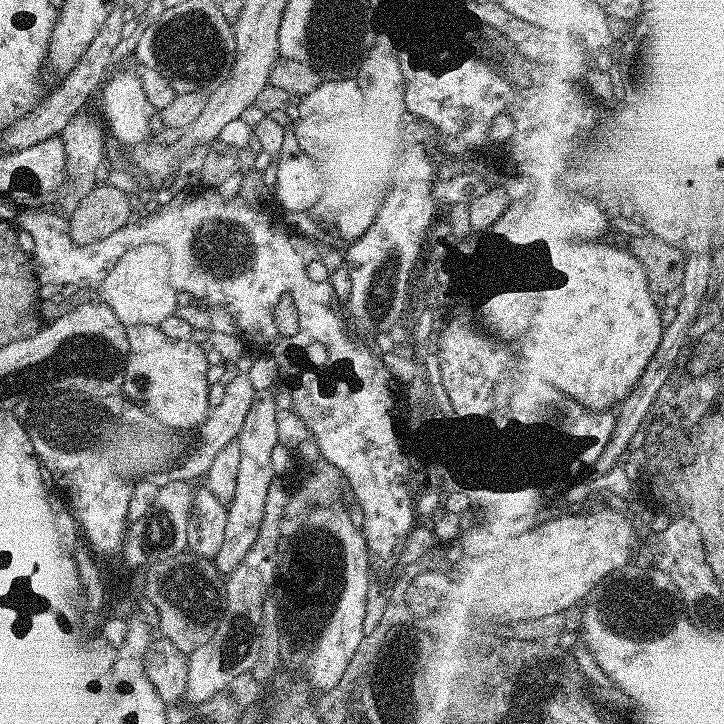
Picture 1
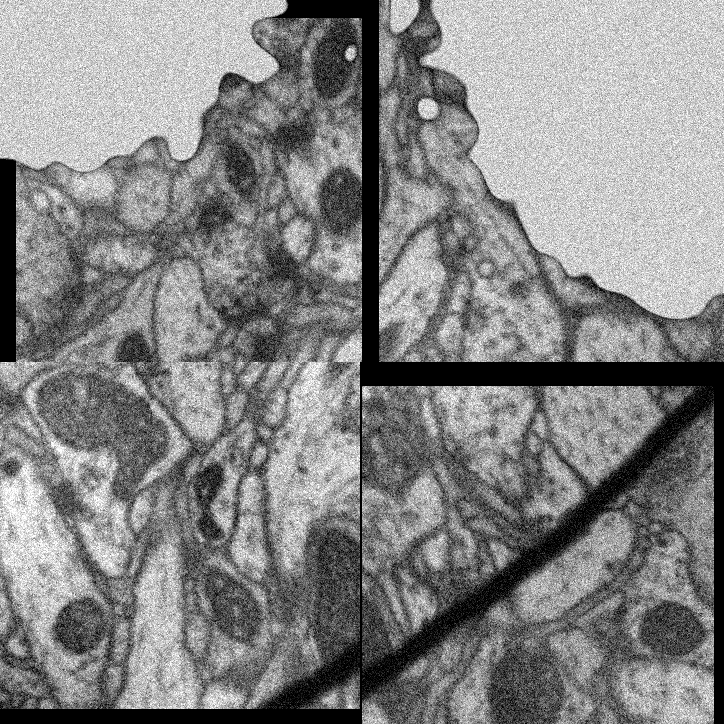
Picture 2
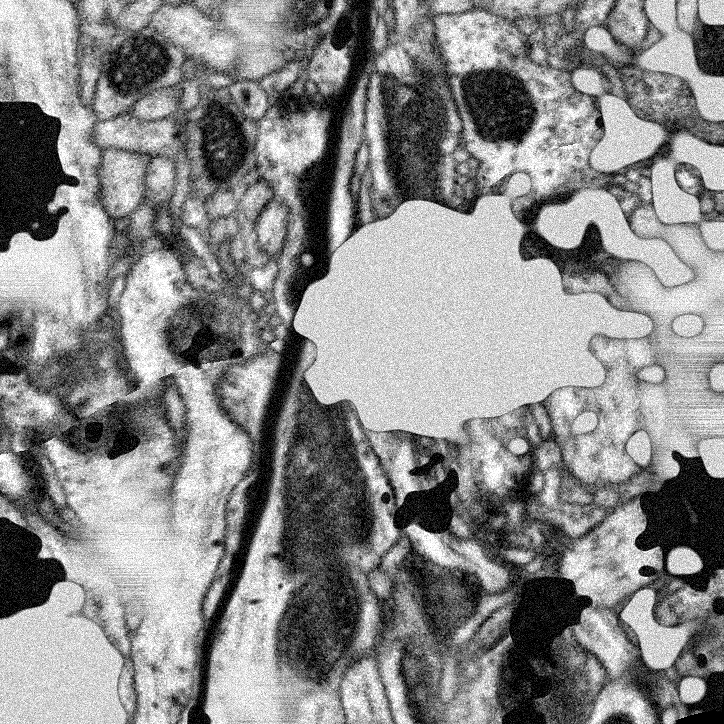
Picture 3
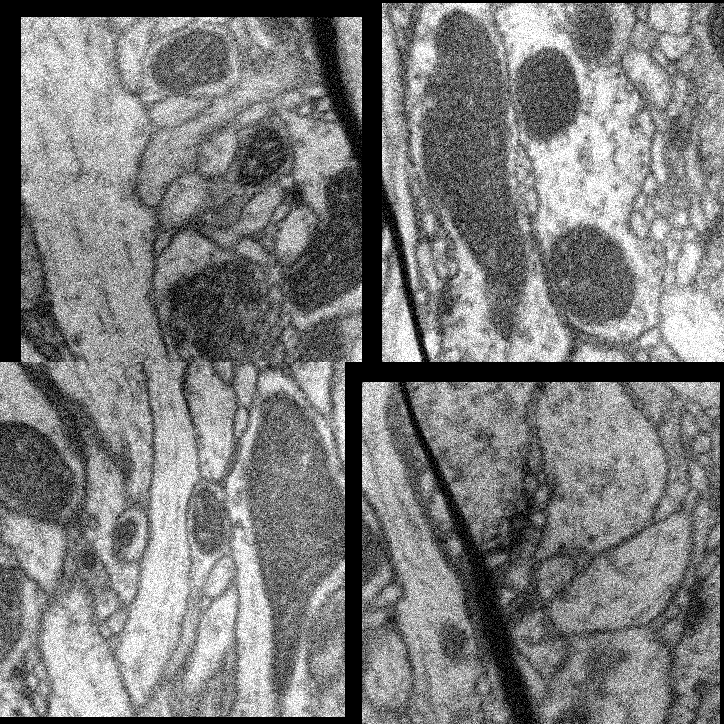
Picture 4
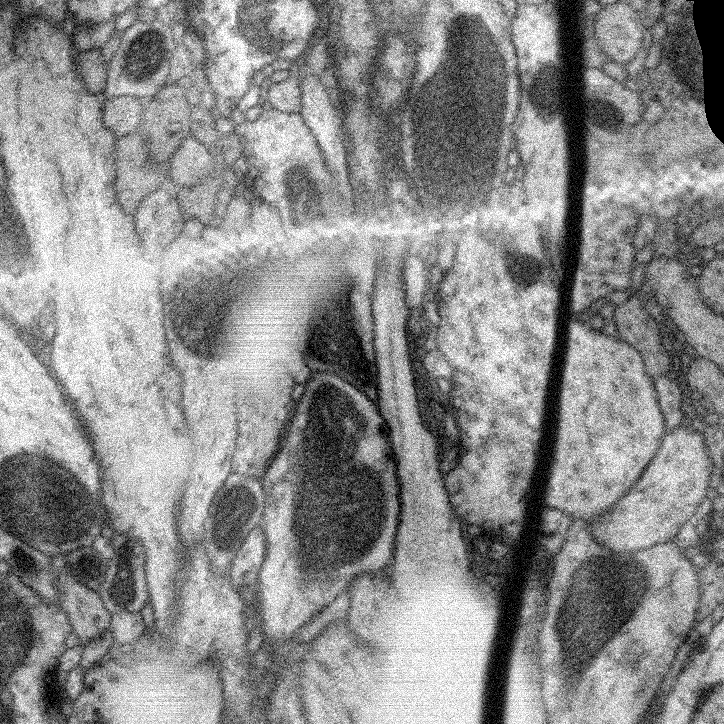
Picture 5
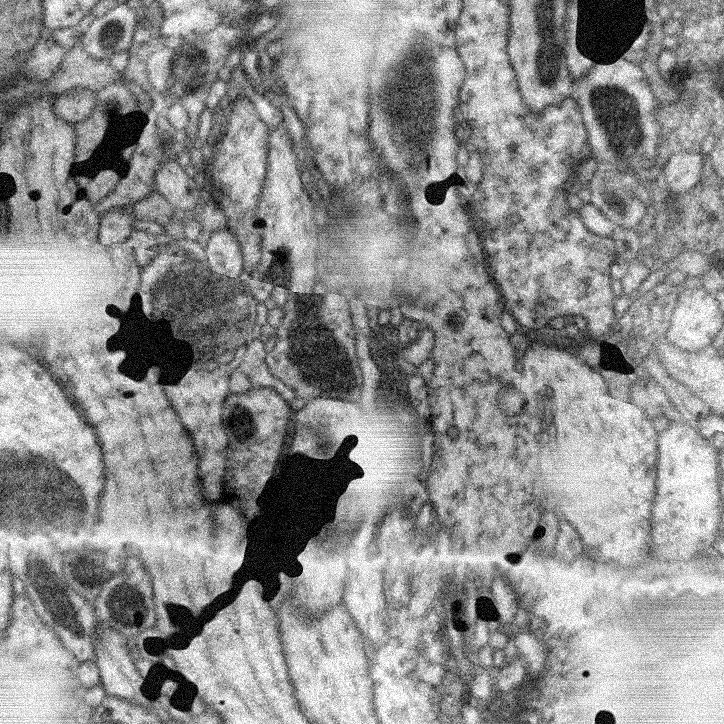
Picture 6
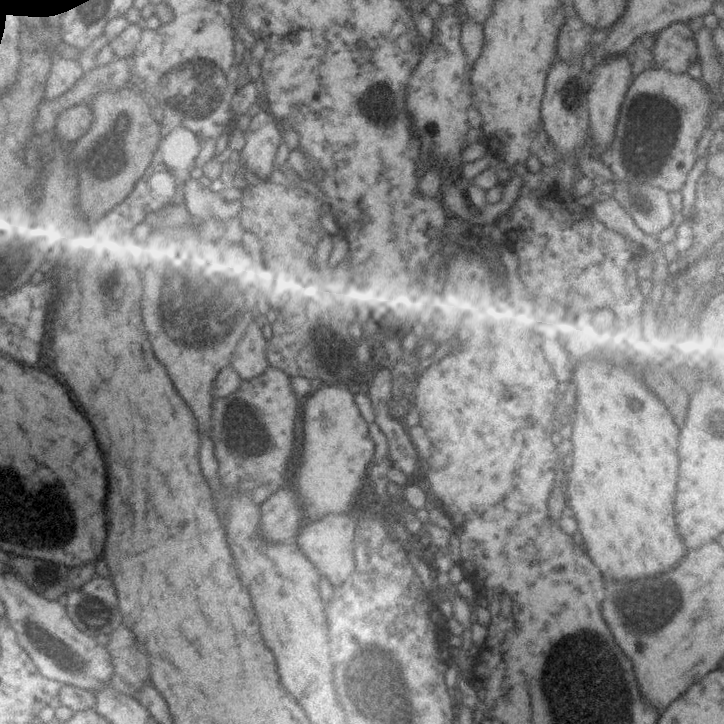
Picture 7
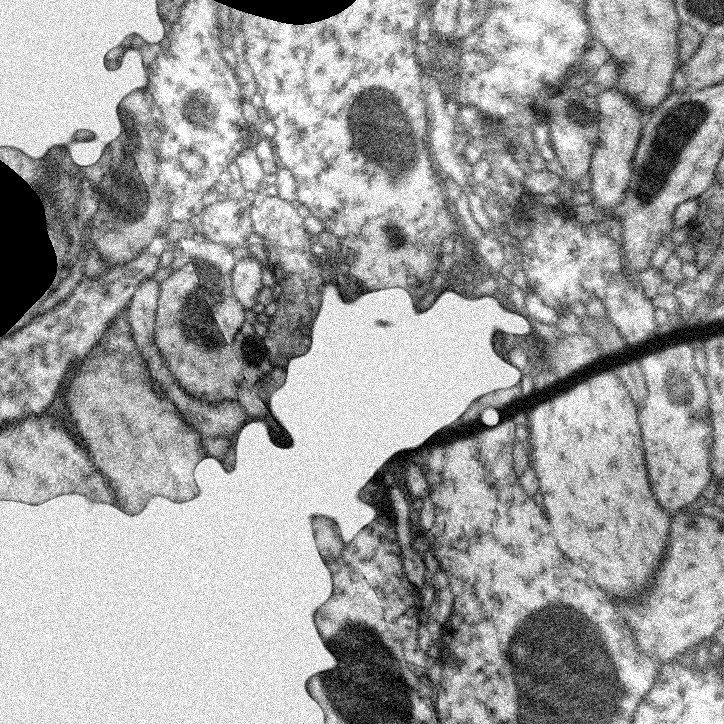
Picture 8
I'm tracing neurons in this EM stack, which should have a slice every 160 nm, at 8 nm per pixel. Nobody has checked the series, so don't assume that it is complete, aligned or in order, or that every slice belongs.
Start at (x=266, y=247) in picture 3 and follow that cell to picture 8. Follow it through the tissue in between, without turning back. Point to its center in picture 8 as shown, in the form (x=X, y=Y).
(x=247, y=276)

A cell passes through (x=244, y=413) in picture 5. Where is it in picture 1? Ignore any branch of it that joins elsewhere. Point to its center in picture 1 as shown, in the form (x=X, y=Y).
(x=165, y=377)

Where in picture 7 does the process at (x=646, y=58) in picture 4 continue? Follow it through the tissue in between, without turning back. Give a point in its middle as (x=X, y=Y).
(x=663, y=116)

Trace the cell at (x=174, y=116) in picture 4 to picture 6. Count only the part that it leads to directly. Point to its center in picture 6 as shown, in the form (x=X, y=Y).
(x=77, y=105)

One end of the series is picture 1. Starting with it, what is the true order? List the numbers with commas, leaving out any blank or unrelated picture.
1, 2, 3, 4, 5, 6, 7, 8

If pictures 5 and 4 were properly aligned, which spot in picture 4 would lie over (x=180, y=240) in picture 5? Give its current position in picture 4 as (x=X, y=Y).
(x=196, y=236)

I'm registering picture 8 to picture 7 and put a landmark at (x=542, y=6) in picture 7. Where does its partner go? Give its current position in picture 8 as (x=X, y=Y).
(x=546, y=2)

